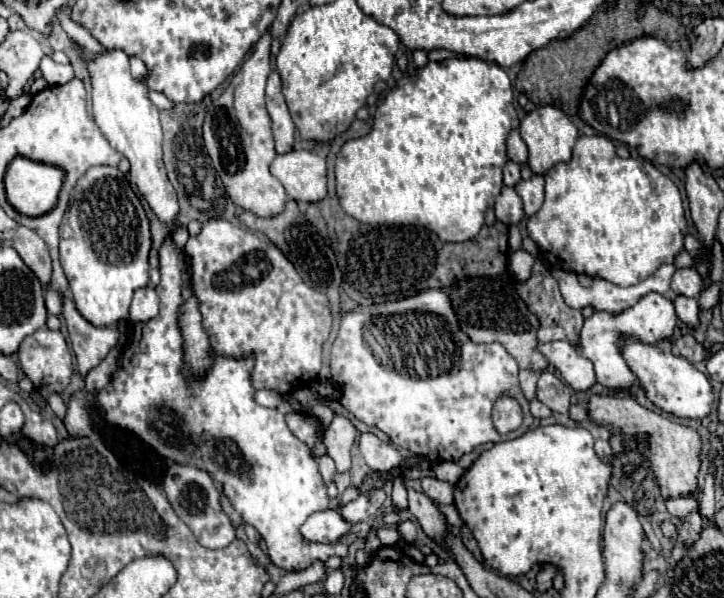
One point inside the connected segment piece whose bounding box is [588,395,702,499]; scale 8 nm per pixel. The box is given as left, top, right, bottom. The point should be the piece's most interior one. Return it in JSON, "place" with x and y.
{"place":[673,453]}

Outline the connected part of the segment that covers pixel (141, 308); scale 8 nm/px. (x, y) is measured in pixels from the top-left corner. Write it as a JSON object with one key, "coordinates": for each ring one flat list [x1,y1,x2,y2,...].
{"coordinates":[[142,287,134,291,134,299,130,305,132,321,146,321,158,315,158,295,152,287]]}

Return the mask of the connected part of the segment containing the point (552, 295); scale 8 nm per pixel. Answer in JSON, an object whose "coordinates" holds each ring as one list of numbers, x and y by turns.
{"coordinates":[[536,261,532,277,526,283,518,283,516,291,518,291,518,295,522,295,522,299,530,307,530,311,540,321,540,329,538,329,540,343,548,343,554,339,566,339,568,343,574,345,574,339,578,339,578,331,582,329,584,317,578,309,572,309,566,303,562,303,562,295,560,295,560,289,556,285,556,279,552,277,552,273,546,269,546,265,542,261]]}

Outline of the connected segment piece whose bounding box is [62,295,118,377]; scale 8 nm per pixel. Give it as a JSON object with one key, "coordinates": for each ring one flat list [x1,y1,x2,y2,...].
{"coordinates":[[70,295,64,297,64,309,62,315,68,325,70,339,74,343,74,353,78,359,78,371,82,377,88,375,92,367,96,367,108,351,118,341,118,331,114,327,94,327,88,323,76,309]]}

